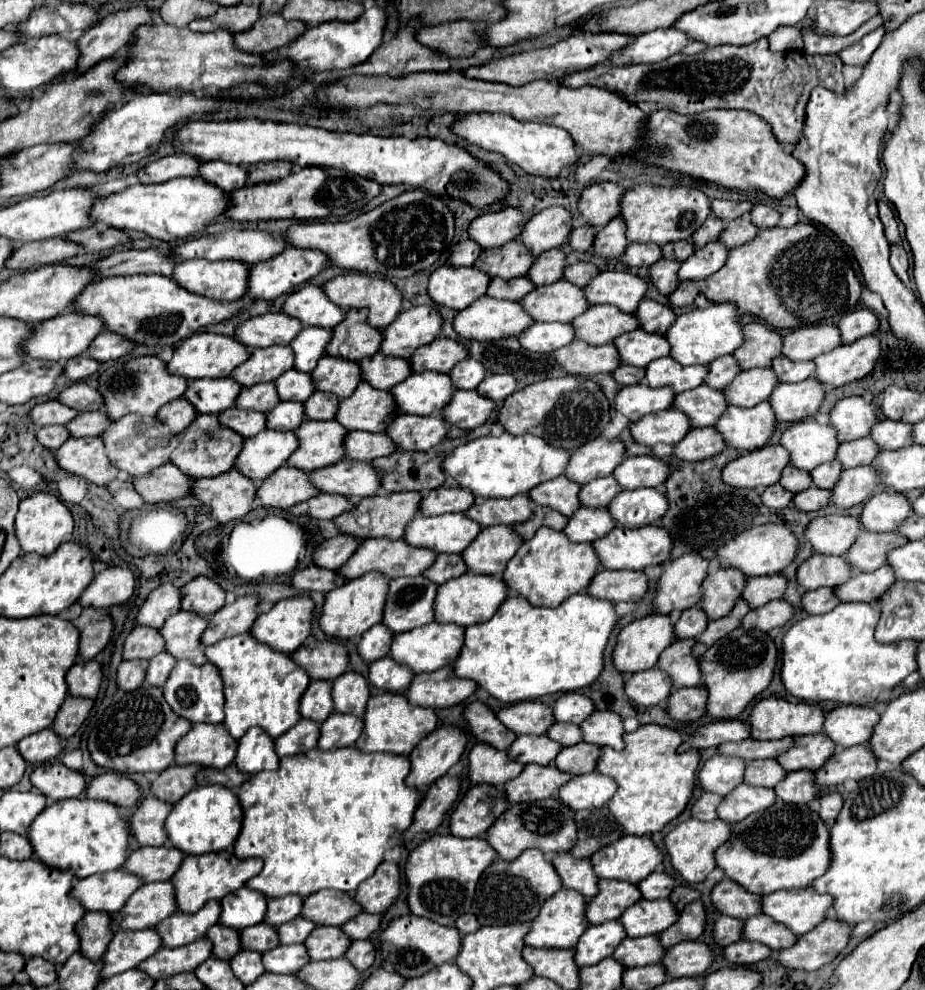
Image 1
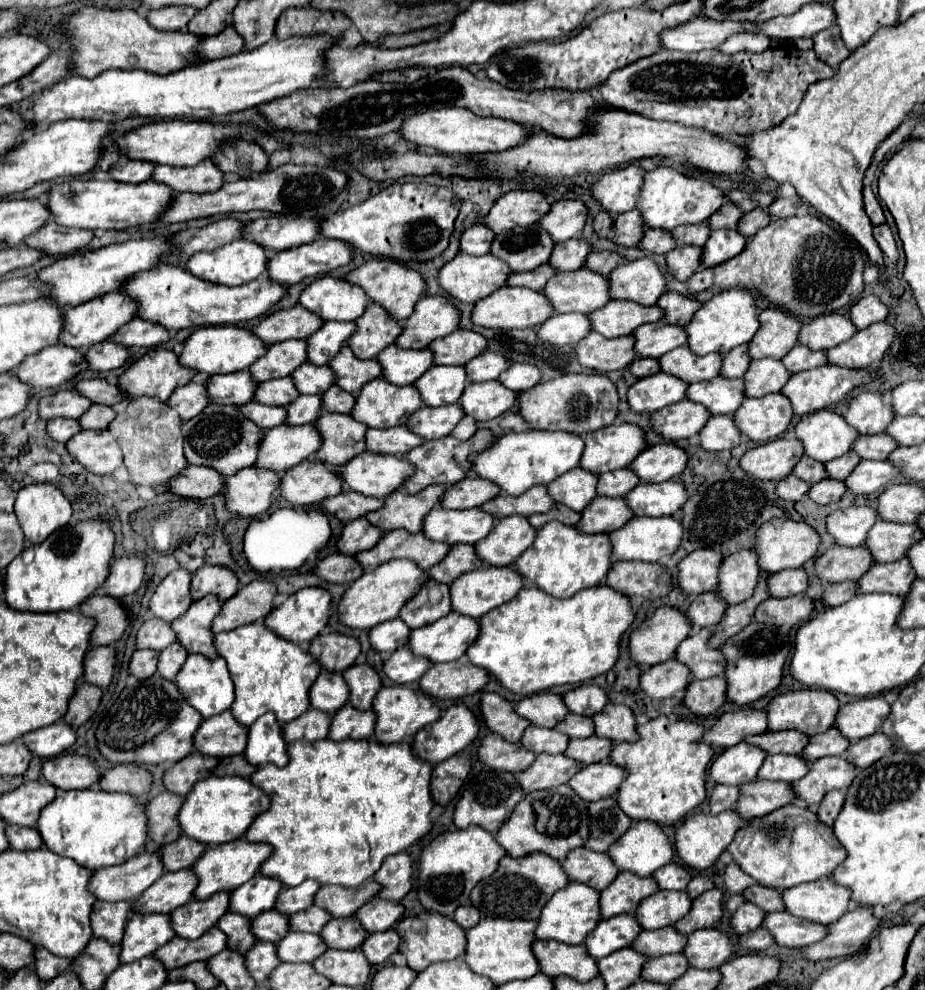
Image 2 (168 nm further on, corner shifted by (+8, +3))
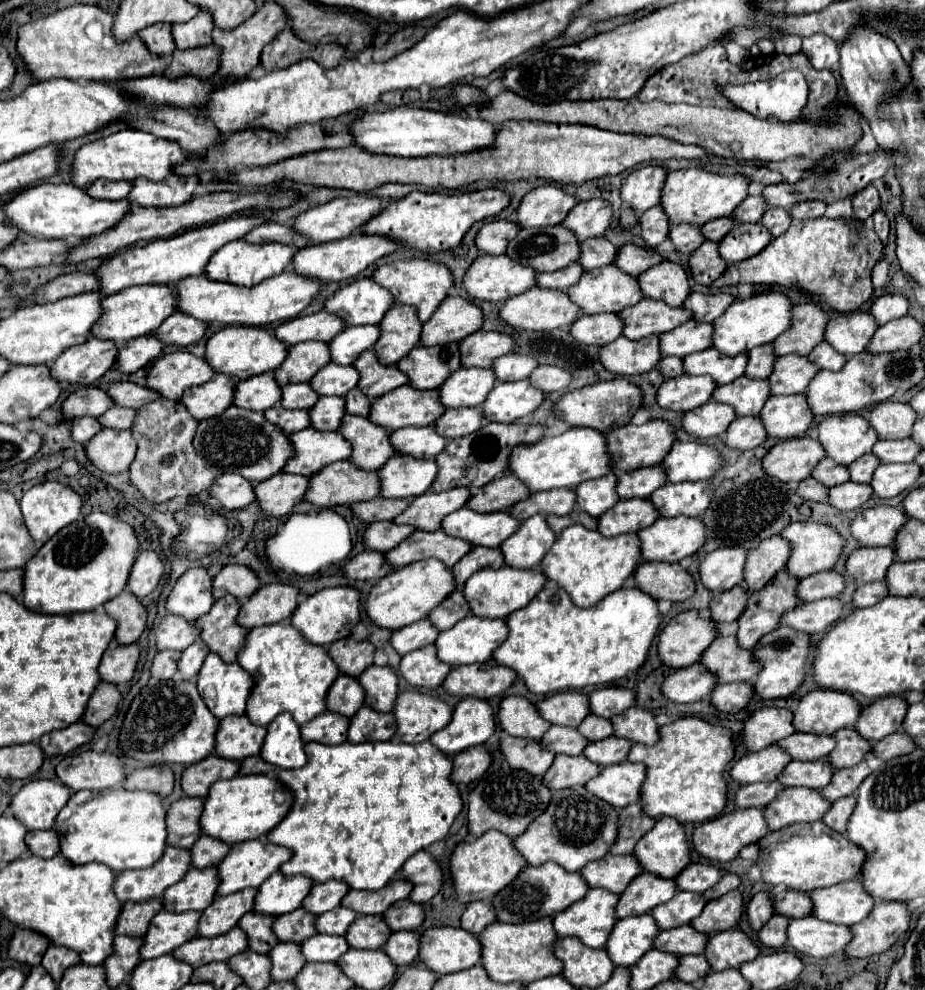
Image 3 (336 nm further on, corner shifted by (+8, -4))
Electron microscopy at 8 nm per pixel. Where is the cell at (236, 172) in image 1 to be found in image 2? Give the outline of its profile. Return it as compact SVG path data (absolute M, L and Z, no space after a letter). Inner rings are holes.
M203 160L203 164L191 168L167 168L155 166L153 180L171 186L175 192L215 192L223 186L225 176L213 160Z

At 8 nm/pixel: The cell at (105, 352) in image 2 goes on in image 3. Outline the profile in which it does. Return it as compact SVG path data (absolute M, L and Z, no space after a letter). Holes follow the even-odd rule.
M151 333L131 339L129 343L121 343L119 357L117 357L117 369L123 373L135 373L137 369L157 359L163 353L163 347L165 345Z

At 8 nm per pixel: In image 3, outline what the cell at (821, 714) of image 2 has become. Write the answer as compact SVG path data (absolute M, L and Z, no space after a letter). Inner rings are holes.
M817 689L807 693L795 711L793 725L799 733L833 735L843 727L853 727L859 719L861 703L843 691Z

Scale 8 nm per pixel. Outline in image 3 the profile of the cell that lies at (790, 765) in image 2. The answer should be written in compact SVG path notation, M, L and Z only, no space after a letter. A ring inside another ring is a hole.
M827 759L791 761L779 775L779 781L787 787L801 785L811 789L823 789L831 783L831 777L833 777L833 767L827 763Z

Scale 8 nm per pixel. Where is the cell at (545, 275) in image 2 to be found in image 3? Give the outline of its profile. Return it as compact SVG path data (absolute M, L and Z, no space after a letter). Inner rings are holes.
M571 263L569 267L563 267L553 273L539 273L537 275L537 285L547 287L547 289L561 289L567 291L567 287L575 285L583 275L583 267L579 263Z

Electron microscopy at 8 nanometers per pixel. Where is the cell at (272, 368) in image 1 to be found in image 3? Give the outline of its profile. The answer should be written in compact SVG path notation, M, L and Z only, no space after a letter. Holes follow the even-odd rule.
M305 341L291 347L283 365L275 371L279 385L311 381L313 375L331 361L329 345L323 341Z

